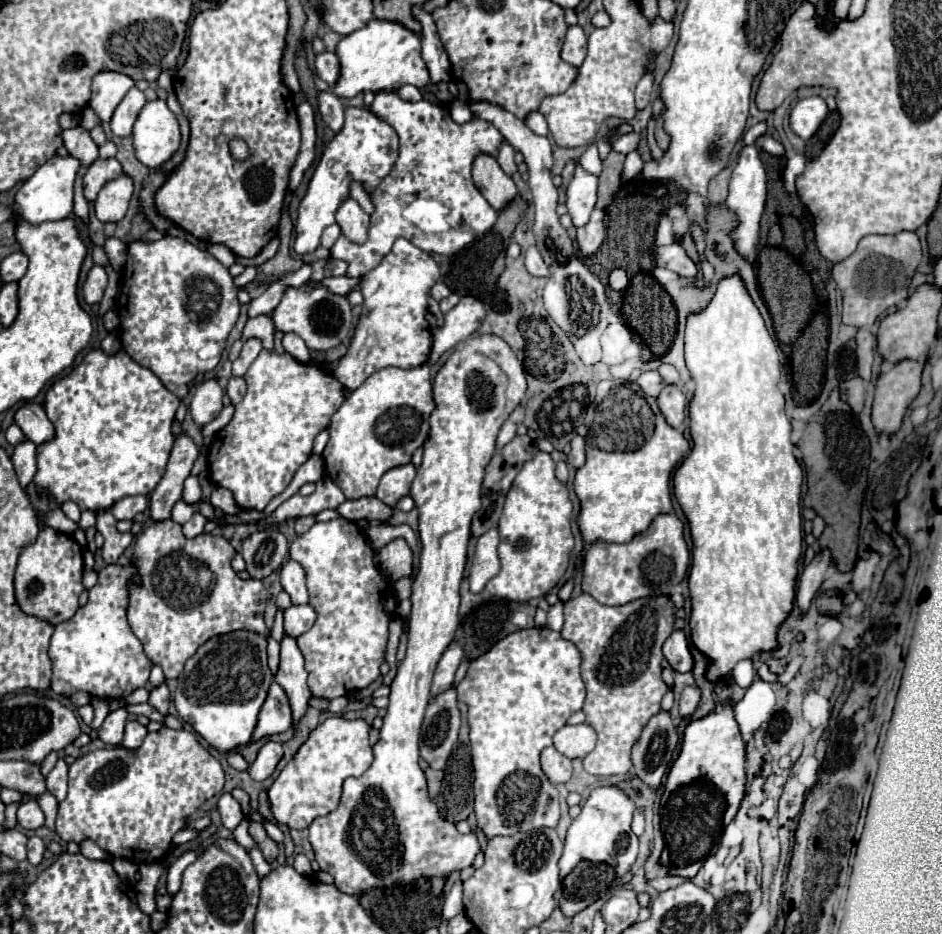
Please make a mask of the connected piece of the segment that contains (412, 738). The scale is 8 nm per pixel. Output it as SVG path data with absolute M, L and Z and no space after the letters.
M494 334L472 336L468 342L458 346L438 370L432 382L432 394L436 408L430 414L430 434L424 442L422 464L410 488L410 496L420 512L422 552L418 572L412 582L406 658L398 666L398 674L390 686L390 704L384 716L384 726L380 728L380 740L374 744L374 762L362 776L348 778L344 782L340 806L334 812L316 818L310 826L310 844L314 848L316 862L334 878L334 886L340 892L356 898L372 888L384 890L394 886L410 886L410 882L418 882L418 878L448 878L452 872L468 868L480 850L476 836L460 834L452 822L442 818L436 802L430 798L424 770L418 764L418 740L436 664L446 646L454 640L460 624L460 582L466 568L470 522L482 506L480 488L484 468L496 452L496 436L502 422L506 422L510 412L526 394L526 370L502 338Z

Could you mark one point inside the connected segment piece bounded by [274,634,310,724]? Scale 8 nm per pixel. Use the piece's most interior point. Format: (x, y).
(291, 675)

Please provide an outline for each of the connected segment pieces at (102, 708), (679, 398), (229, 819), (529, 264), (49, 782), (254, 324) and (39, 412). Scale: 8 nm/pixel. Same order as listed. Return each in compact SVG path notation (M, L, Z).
M94 697L91 704L94 708L94 720L92 720L92 724L90 724L90 726L98 730L110 712L108 701Z
M668 384L658 394L658 406L670 426L678 428L684 422L686 412L686 396L676 384Z
M222 794L218 800L218 812L222 816L222 824L228 830L234 830L238 826L238 822L244 818L242 816L242 808L240 804L232 798L232 794Z
M530 246L524 254L524 262L526 262L526 270L532 274L532 276L548 276L548 266L546 262L542 260L542 254L536 246Z
M58 758L56 766L52 768L52 772L46 776L46 788L52 796L58 798L58 802L64 800L68 791L68 764Z
M260 314L256 318L248 318L242 338L250 338L250 336L260 338L262 346L266 350L274 350L274 324L272 324L270 314Z
M26 402L24 406L20 406L14 414L14 422L34 444L42 444L54 436L52 422L48 420L44 408L36 402Z

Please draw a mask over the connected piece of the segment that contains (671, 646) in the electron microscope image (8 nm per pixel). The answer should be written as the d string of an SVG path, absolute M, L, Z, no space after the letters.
M674 630L668 640L664 642L664 658L676 672L690 672L692 670L692 654L682 630Z

